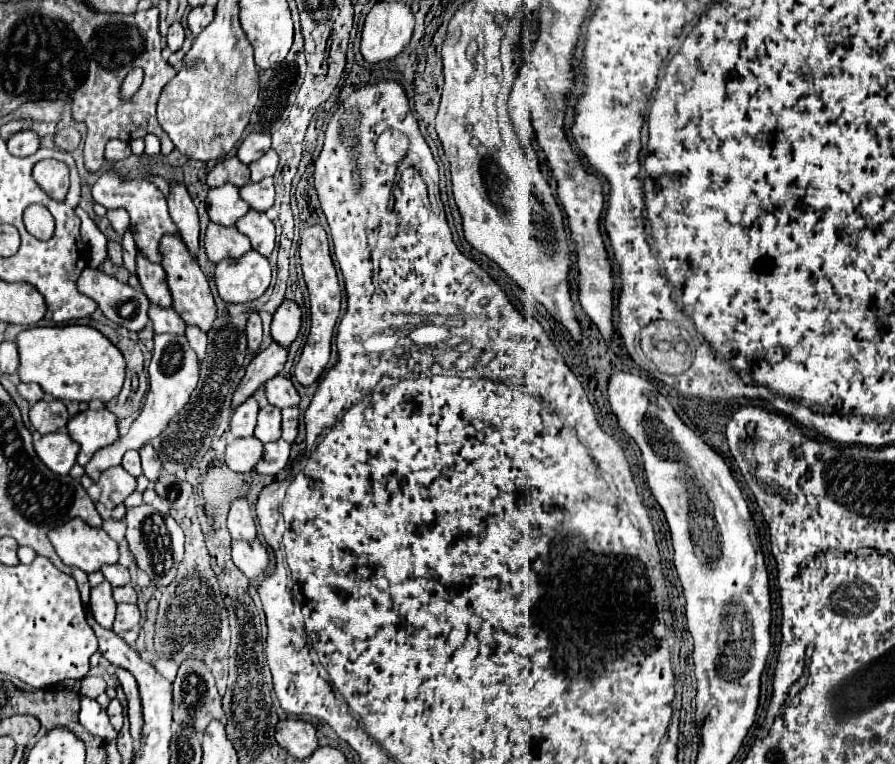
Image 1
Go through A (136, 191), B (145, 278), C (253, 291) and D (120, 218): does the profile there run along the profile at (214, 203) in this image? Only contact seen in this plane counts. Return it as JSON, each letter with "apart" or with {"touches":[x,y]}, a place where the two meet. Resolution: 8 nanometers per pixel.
{"A":"apart","B":"apart","C":"apart","D":"apart"}

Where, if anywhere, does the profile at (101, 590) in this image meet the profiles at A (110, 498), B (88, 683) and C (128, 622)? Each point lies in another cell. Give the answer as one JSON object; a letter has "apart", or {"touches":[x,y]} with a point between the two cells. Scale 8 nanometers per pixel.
{"A":"apart","B":"apart","C":{"touches":[114,616]}}

